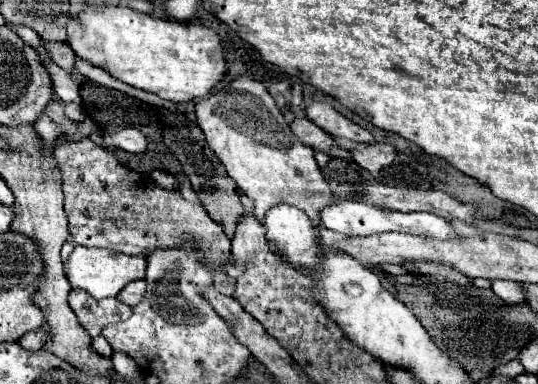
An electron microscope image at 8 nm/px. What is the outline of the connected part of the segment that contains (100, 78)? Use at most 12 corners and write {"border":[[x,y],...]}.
{"border":[[77,57],[75,69],[92,82],[149,104],[179,111],[177,104],[133,88]]}

